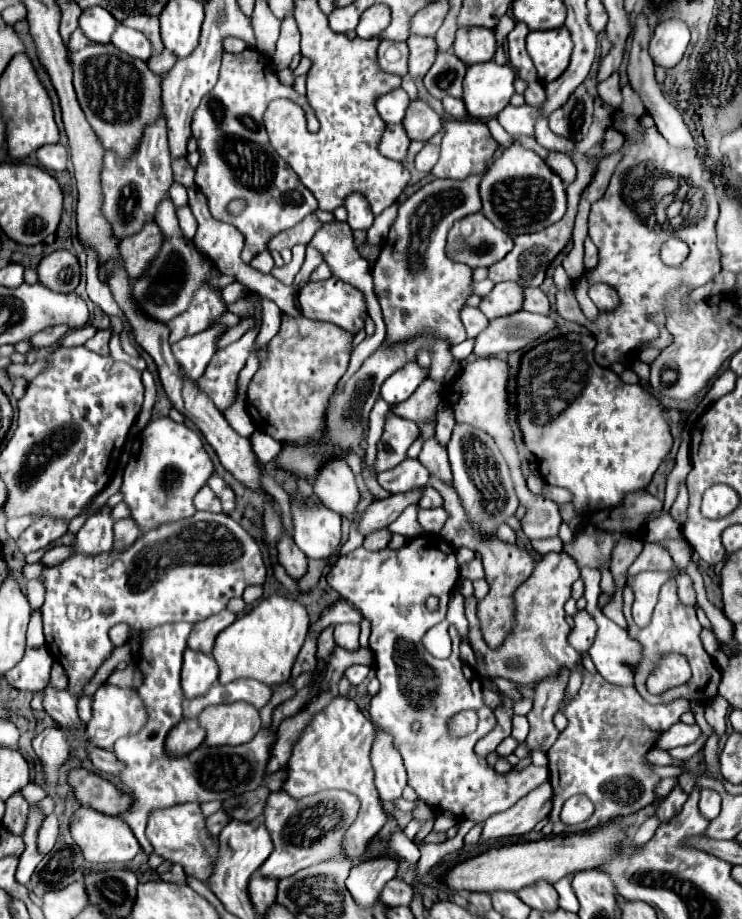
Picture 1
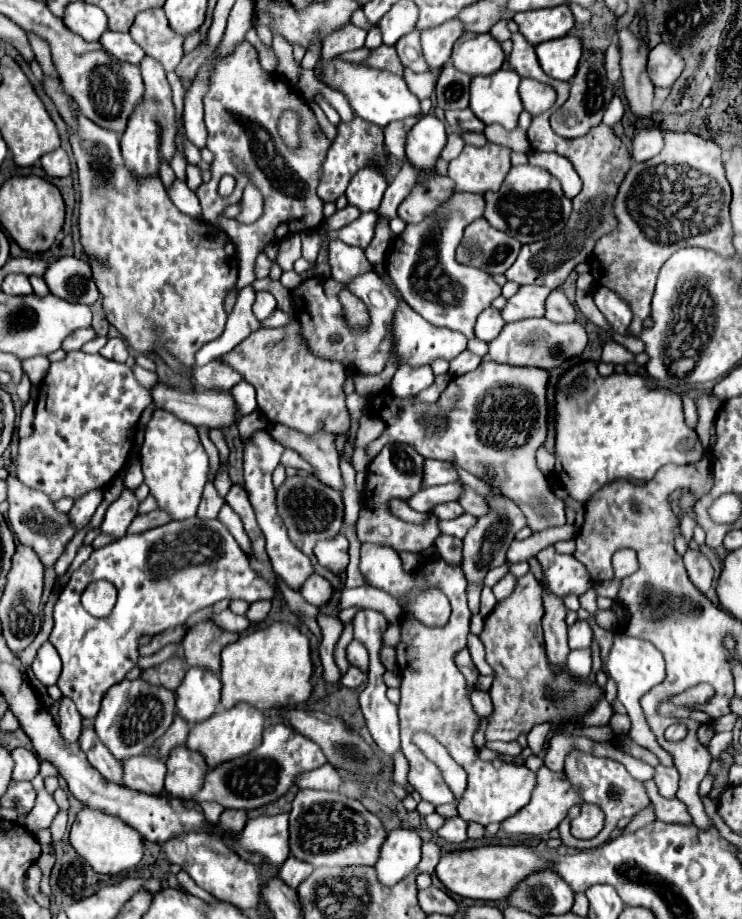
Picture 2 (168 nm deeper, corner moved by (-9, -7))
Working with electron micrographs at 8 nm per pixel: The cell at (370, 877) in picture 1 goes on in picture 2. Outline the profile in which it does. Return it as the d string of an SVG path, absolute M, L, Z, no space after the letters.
M404 828L392 830L380 848L378 862L374 864L378 882L390 888L404 880L404 876L410 876L420 862L420 846L422 840L416 832Z

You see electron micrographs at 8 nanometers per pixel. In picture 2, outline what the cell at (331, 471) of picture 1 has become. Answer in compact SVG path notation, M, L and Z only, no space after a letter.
M270 424L268 432L282 446L296 450L314 468L314 474L322 484L342 492L344 480L338 466L340 456L334 448L334 434L318 432L316 436L306 436L280 424Z

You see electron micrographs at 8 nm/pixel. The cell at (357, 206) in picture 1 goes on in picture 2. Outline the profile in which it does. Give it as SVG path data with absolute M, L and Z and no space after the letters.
M364 168L352 178L350 186L346 188L348 204L356 206L362 214L378 212L386 186L388 186L388 182L386 182L384 172L380 172L376 168Z

